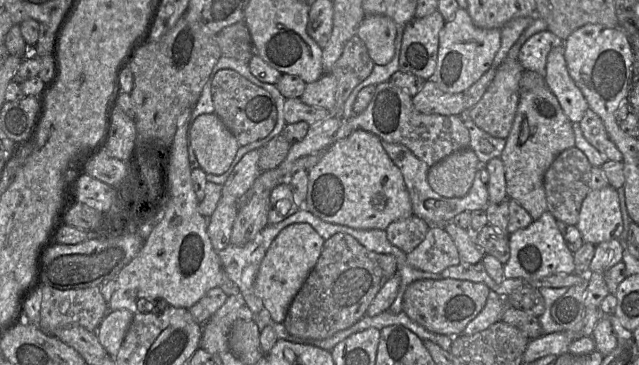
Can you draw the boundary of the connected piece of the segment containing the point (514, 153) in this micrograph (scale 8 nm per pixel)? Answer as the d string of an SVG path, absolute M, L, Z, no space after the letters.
M546 85L521 92L515 119L500 158L505 167L508 198L516 200L533 220L548 211L544 188L547 169L562 151L574 146L572 122L553 92Z

